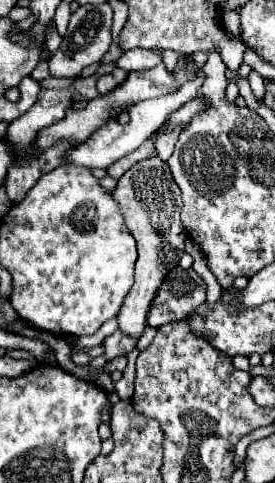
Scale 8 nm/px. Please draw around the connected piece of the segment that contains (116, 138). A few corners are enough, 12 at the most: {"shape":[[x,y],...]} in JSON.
{"shape":[[200,76],[130,108],[130,122],[108,120],[66,154],[68,164],[108,168],[136,150],[194,100]]}

